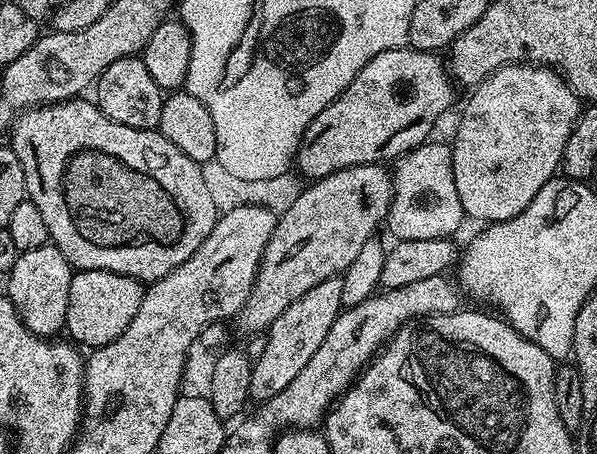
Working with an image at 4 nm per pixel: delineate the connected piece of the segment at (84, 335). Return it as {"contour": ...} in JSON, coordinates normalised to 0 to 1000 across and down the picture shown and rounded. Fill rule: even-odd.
{"contour":[[[184,595],[127,597],[119,617],[119,652],[112,652],[109,727],[114,742],[124,756],[147,767],[186,758],[186,749],[193,749],[193,740],[199,740],[206,722],[226,705],[226,687],[233,687],[233,670],[241,650],[238,623],[219,608]]]}

